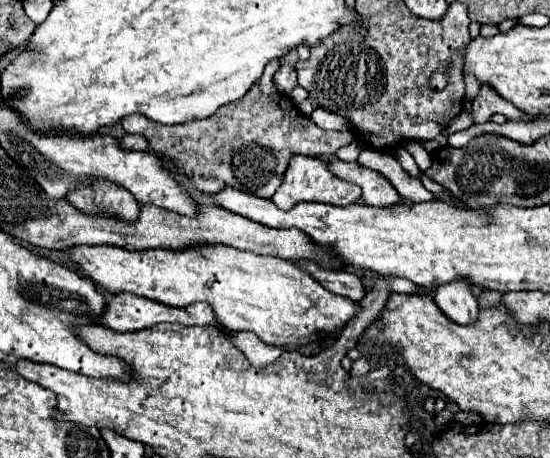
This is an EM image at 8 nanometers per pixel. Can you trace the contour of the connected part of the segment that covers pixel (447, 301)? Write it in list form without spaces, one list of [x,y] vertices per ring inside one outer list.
[[[448,283],[436,289],[434,303],[440,311],[458,325],[468,325],[478,319],[478,303],[468,283]]]

